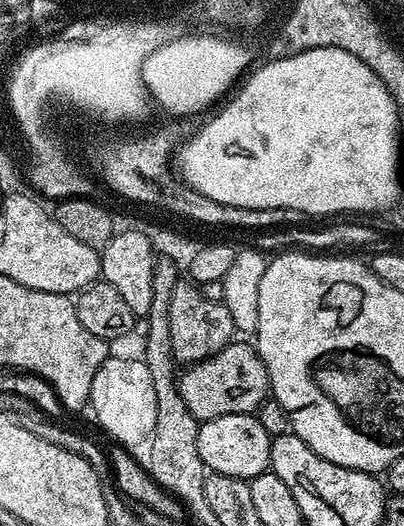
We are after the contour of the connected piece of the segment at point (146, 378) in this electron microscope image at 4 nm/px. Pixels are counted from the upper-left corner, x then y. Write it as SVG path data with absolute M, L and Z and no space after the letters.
M109 356L98 368L94 384L90 384L88 406L97 424L113 438L113 443L125 448L136 448L139 442L147 443L158 420L158 403L154 392L154 376L150 376L150 368L146 368L143 357Z

